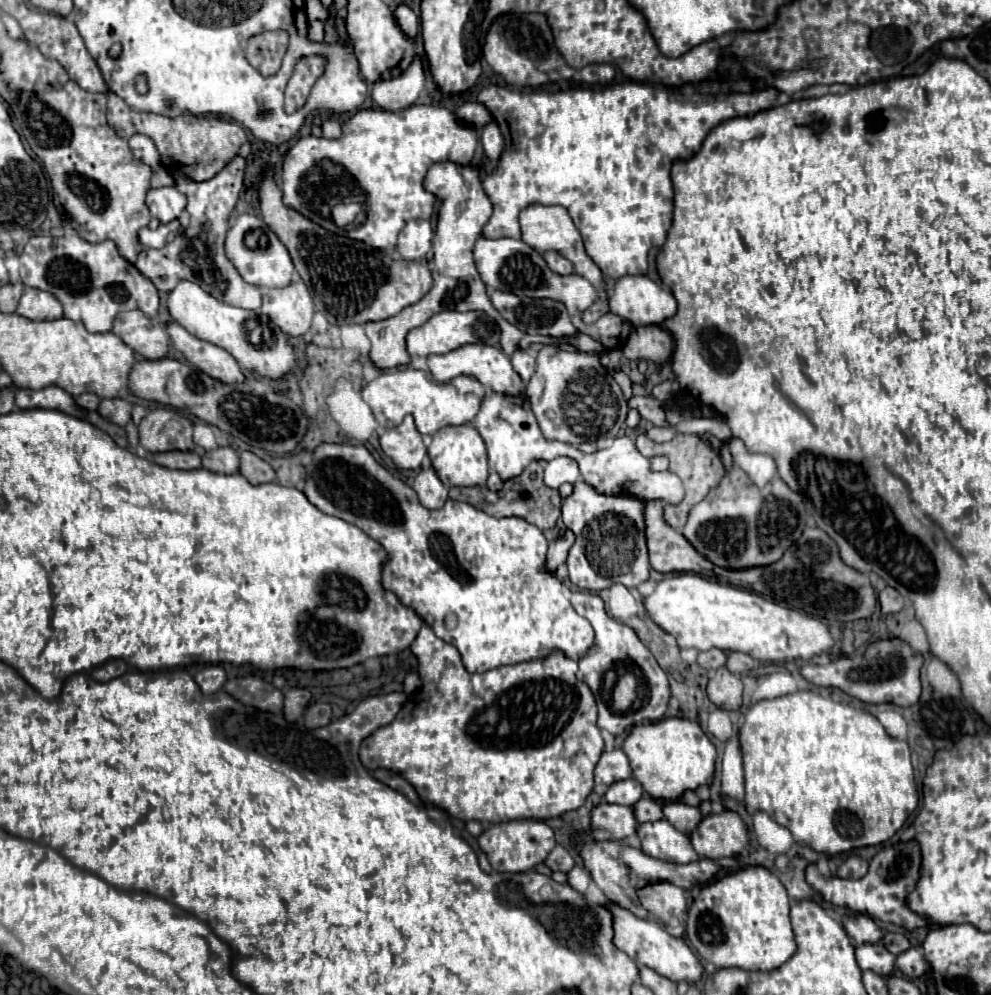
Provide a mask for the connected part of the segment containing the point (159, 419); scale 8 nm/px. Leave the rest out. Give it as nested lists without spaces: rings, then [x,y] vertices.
[[[158,407],[150,411],[138,425],[140,445],[150,453],[160,451],[192,451],[192,423],[174,409]]]

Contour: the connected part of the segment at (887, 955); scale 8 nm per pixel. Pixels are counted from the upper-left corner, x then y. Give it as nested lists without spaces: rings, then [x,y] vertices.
[[[880,941],[864,943],[856,945],[856,961],[860,969],[870,969],[878,975],[886,975],[894,965],[894,955],[886,947],[882,947]]]

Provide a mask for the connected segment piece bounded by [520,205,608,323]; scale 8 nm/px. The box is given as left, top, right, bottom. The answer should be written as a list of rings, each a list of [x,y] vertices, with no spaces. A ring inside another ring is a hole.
[[[528,205],[522,213],[520,213],[520,225],[522,225],[522,241],[532,245],[532,249],[536,249],[538,253],[548,251],[548,249],[556,249],[562,251],[562,255],[574,263],[574,269],[578,275],[582,275],[584,279],[588,279],[596,289],[598,289],[598,299],[584,311],[582,321],[584,323],[594,323],[600,315],[608,313],[608,293],[606,293],[606,281],[604,275],[600,271],[600,267],[586,255],[584,243],[582,243],[582,235],[576,229],[576,225],[572,223],[568,211],[560,205]]]

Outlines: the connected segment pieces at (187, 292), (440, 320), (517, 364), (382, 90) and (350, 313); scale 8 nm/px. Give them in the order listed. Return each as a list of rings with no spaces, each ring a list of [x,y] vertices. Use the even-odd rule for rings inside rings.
[[[180,281],[170,291],[168,311],[170,311],[170,317],[178,325],[182,325],[188,333],[192,333],[194,337],[226,349],[240,363],[242,369],[256,371],[256,373],[260,373],[264,377],[270,377],[270,379],[280,379],[282,375],[286,375],[294,369],[292,347],[288,345],[288,337],[284,333],[280,333],[280,329],[278,329],[278,341],[272,343],[270,347],[266,347],[266,345],[262,349],[252,347],[246,339],[246,333],[244,333],[244,321],[248,317],[252,317],[252,311],[238,309],[238,307],[232,307],[224,301],[218,301],[210,293],[206,293],[200,285],[192,283],[192,281]]]
[[[444,311],[428,319],[422,327],[416,327],[408,333],[408,353],[412,357],[428,357],[432,353],[448,353],[452,349],[458,349],[468,343],[486,343],[486,345],[498,345],[500,343],[500,327],[498,323],[488,317],[484,311]]]
[[[514,351],[512,367],[522,377],[522,381],[528,383],[532,373],[534,373],[534,369],[536,369],[536,359],[530,353],[526,353],[526,351]]]
[[[420,57],[408,65],[408,69],[390,81],[378,81],[372,87],[372,99],[380,109],[398,111],[416,103],[426,85],[426,73]]]
[[[266,167],[260,179],[260,211],[266,225],[286,245],[300,279],[306,283],[316,309],[332,325],[382,321],[404,307],[418,303],[432,287],[430,269],[418,261],[394,261],[386,253],[368,247],[362,241],[326,231],[296,209],[286,207],[282,189],[276,185],[274,169]]]

